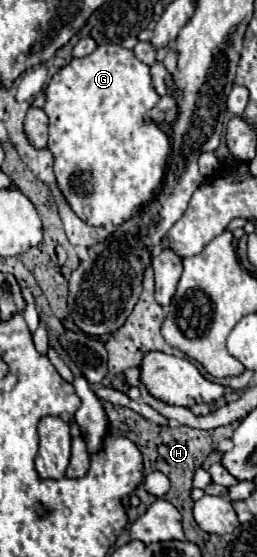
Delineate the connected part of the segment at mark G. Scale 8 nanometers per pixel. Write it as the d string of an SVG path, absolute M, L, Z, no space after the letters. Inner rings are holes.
M117 44L97 46L97 50L93 54L83 56L83 58L73 58L67 66L63 66L51 78L49 86L45 88L45 106L43 106L43 110L49 116L49 150L55 156L57 184L59 184L65 200L69 200L73 212L77 212L77 216L81 216L81 220L85 220L87 224L93 224L93 226L113 224L113 226L117 226L117 224L129 220L129 216L133 216L137 212L137 208L141 208L143 204L147 204L155 196L157 188L161 186L163 176L165 176L165 166L167 166L167 160L169 160L169 152L171 152L171 142L169 142L169 136L157 128L157 124L145 124L145 120L143 120L145 118L145 112L151 110L157 102L159 102L159 96L153 90L149 66L143 64L141 60L137 60L131 50L125 50L123 46L117 46Z

